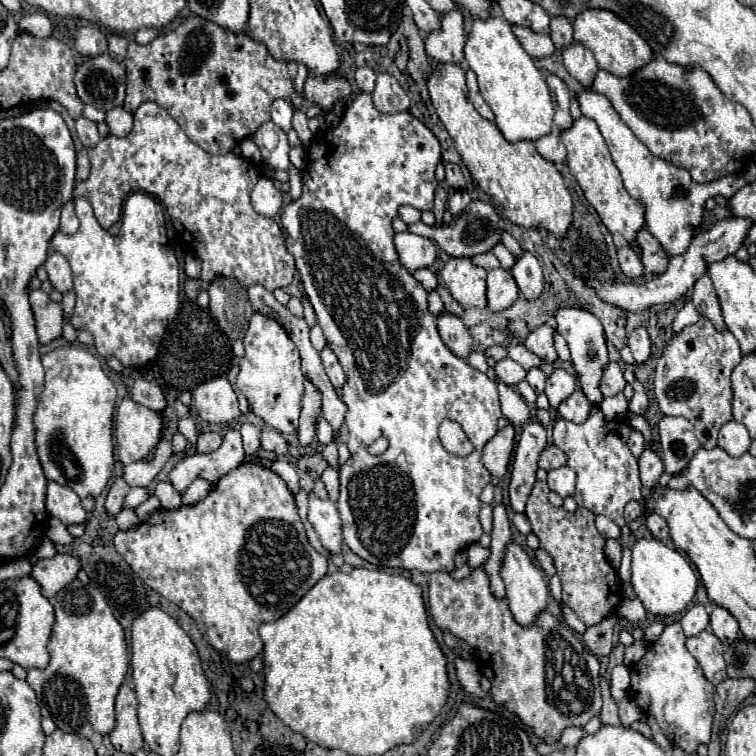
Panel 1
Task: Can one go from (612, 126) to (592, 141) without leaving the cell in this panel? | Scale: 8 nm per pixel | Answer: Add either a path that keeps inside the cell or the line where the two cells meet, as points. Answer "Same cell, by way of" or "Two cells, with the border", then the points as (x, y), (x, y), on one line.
Two cells, with the border (582, 115), (591, 118), (591, 120), (597, 123), (607, 143), (611, 158), (621, 173), (627, 192), (633, 198), (636, 198), (636, 201), (643, 203)

